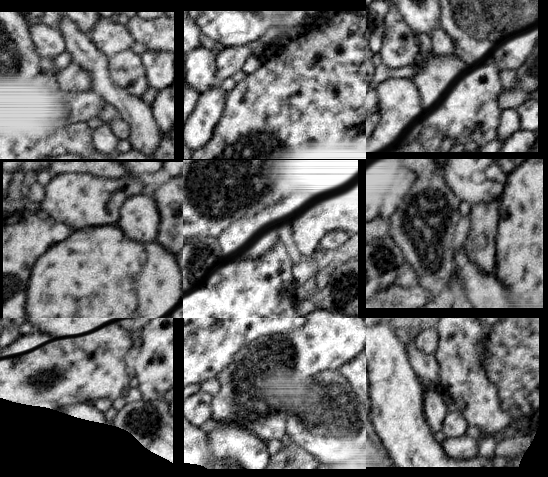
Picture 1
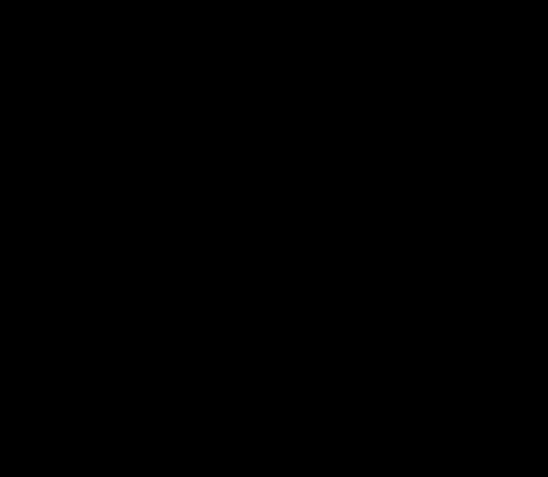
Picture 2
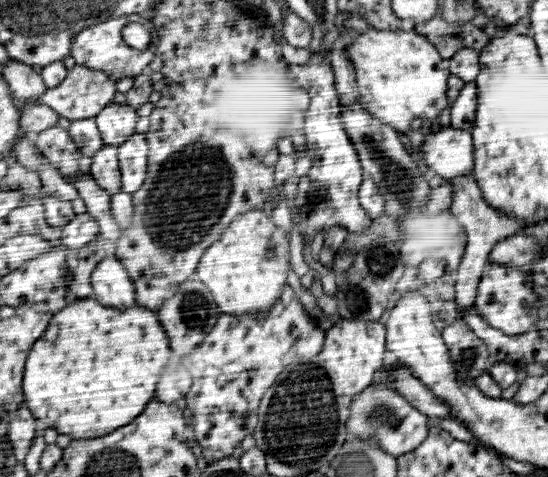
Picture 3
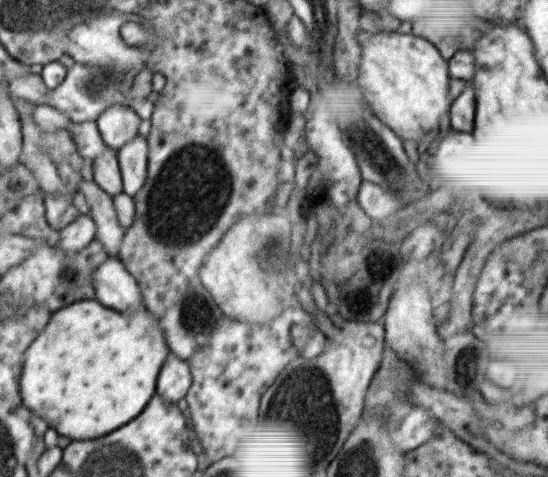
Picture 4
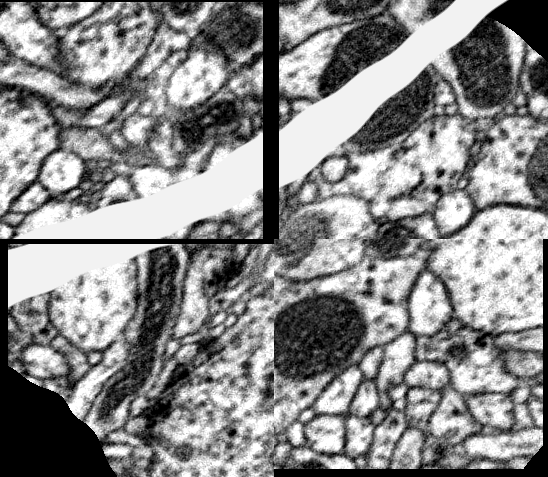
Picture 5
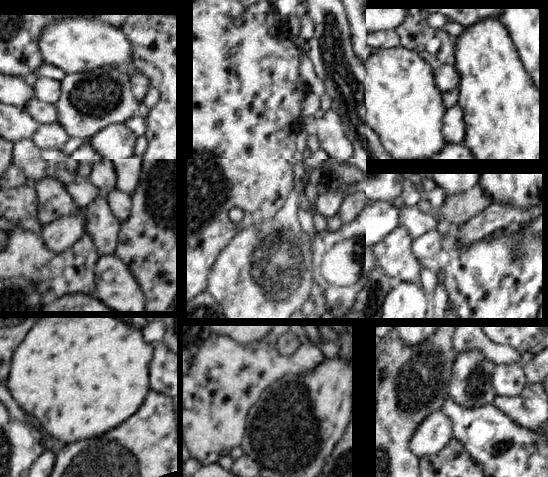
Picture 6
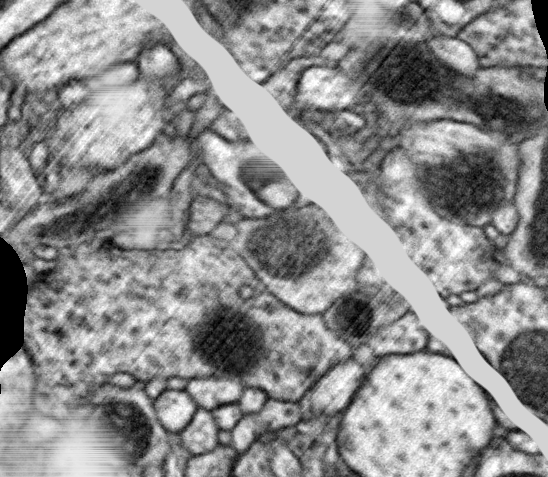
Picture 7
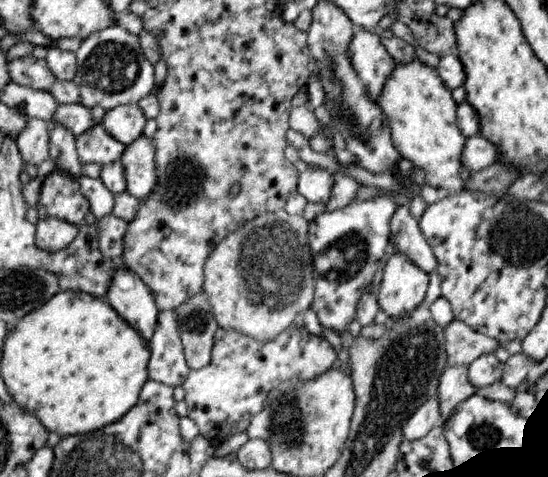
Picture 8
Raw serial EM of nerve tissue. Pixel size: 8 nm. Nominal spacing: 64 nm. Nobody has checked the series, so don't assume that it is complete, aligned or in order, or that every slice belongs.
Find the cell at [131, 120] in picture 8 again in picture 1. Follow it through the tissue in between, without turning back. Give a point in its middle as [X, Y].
[202, 66]

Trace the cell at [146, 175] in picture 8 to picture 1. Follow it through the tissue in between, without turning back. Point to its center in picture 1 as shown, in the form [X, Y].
[199, 130]

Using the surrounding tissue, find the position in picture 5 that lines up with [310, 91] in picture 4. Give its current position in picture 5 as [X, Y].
[171, 355]

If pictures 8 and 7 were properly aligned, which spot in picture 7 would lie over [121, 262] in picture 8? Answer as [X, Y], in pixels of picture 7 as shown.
[306, 401]

